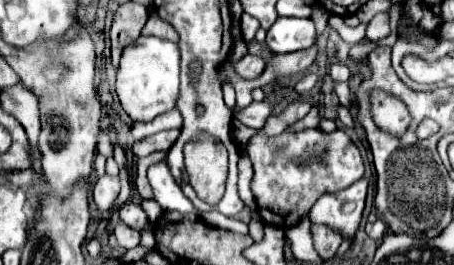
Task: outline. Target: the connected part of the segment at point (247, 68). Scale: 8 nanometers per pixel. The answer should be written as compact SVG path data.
M246 55L242 61L238 61L234 67L238 67L238 75L242 75L244 79L254 79L264 71L266 61L258 55Z

